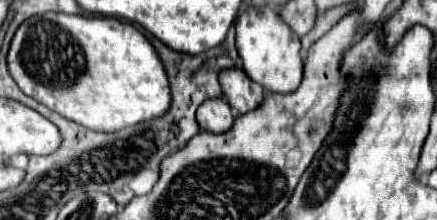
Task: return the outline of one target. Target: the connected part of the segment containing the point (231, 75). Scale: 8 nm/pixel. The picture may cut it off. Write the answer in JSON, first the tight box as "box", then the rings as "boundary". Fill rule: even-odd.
{"box":[220,67,264,113],"boundary":[[[226,67],[220,71],[220,85],[228,97],[228,105],[238,113],[256,109],[264,99],[264,89],[254,83],[240,67]]]}

